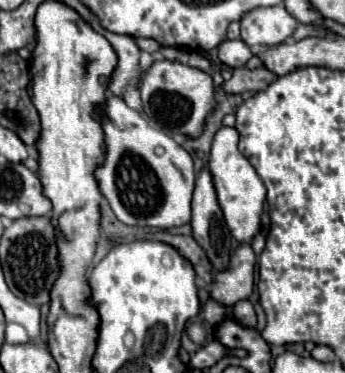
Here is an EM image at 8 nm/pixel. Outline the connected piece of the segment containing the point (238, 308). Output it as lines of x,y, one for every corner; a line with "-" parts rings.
239,301
233,305
233,317
243,325
243,327
255,327
257,325
257,315
255,309
249,301

